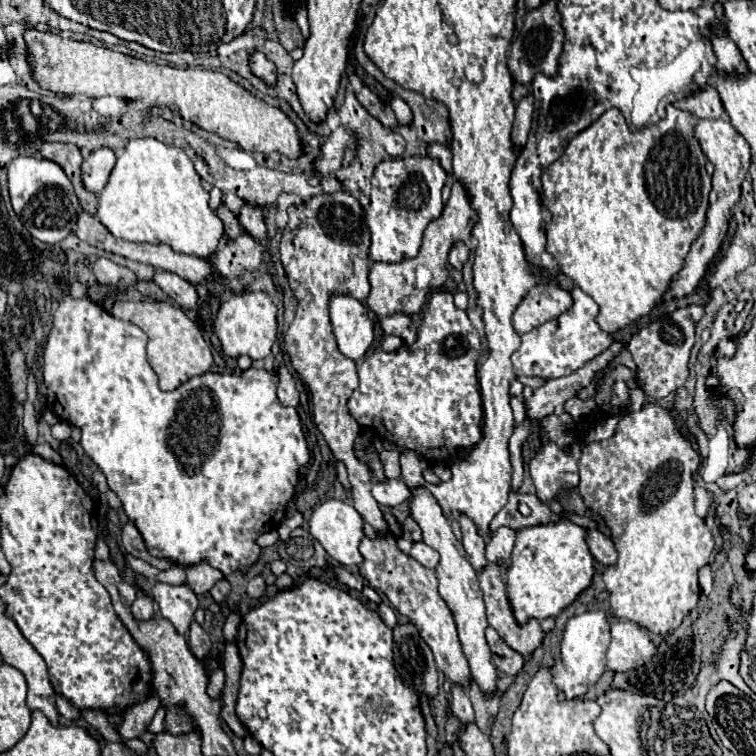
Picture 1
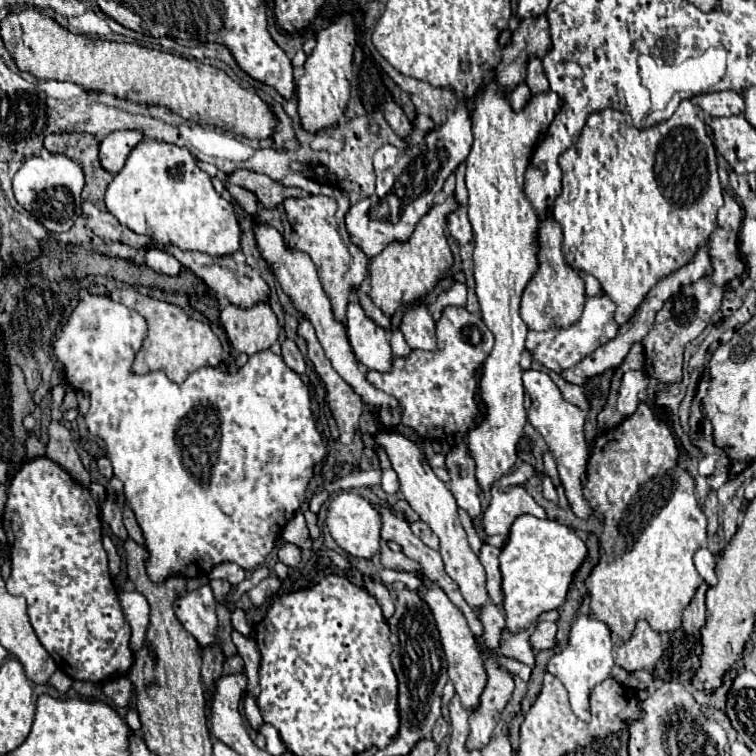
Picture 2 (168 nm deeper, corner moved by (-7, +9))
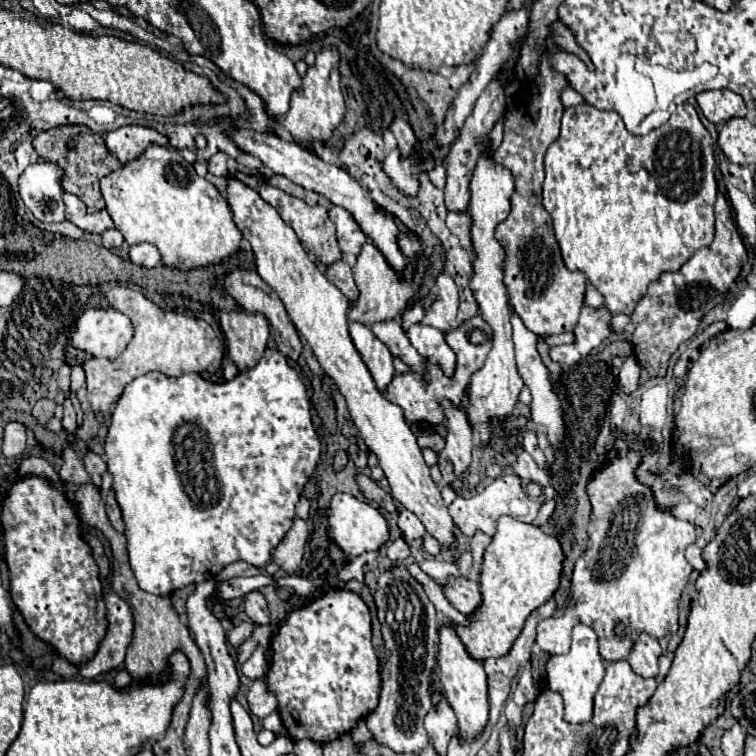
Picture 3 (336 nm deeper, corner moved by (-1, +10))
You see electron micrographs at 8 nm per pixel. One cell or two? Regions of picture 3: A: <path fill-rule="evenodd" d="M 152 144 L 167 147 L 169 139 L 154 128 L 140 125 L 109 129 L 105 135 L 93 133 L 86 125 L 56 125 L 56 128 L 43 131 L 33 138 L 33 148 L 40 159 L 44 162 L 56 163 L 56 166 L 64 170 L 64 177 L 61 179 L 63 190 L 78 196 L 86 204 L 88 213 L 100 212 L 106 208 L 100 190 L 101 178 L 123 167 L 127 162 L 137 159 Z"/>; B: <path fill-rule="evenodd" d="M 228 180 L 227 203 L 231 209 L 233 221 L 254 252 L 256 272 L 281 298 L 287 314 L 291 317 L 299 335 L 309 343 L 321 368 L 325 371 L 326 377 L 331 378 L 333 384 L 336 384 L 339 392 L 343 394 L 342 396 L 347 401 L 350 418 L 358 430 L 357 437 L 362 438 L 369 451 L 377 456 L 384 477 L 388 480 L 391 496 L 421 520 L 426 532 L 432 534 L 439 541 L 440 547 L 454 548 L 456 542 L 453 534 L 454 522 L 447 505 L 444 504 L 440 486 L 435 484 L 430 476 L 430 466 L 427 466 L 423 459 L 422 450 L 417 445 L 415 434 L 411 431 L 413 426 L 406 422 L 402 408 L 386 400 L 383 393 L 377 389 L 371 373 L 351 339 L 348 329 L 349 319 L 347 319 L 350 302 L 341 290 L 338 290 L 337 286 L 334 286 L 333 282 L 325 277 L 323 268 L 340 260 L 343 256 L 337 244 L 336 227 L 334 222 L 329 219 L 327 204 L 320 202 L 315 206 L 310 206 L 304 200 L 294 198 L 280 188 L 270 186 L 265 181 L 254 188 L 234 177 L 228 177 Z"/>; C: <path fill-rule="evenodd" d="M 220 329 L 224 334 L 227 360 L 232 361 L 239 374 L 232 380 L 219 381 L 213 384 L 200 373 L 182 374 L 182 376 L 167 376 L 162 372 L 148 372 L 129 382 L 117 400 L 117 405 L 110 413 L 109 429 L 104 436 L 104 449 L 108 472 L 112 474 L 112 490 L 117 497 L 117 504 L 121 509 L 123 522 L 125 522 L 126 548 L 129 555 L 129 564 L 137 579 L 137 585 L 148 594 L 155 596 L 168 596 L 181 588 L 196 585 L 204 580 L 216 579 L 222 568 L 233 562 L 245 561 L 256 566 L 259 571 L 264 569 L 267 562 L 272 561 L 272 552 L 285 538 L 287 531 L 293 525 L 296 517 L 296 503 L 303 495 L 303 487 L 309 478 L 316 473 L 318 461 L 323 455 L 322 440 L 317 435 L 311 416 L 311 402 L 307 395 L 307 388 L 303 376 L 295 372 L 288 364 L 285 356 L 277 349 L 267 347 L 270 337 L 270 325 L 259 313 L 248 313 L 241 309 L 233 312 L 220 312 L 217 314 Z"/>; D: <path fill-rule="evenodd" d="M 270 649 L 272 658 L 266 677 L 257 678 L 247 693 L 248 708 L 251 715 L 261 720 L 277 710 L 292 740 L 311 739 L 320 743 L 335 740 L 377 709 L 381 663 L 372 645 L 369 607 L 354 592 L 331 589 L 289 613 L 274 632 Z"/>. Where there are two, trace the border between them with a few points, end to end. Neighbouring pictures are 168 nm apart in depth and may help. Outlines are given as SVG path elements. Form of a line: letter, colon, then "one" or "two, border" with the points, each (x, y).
A: two, border (104, 135), (103, 138), (108, 151), (123, 165)
B: two, border (257, 188), (258, 193), (278, 211), (280, 217), (292, 229), (300, 243), (322, 268)
C: two, border (267, 347), (254, 365), (240, 371)
D: two, border (266, 677), (265, 684), (277, 700), (276, 709)

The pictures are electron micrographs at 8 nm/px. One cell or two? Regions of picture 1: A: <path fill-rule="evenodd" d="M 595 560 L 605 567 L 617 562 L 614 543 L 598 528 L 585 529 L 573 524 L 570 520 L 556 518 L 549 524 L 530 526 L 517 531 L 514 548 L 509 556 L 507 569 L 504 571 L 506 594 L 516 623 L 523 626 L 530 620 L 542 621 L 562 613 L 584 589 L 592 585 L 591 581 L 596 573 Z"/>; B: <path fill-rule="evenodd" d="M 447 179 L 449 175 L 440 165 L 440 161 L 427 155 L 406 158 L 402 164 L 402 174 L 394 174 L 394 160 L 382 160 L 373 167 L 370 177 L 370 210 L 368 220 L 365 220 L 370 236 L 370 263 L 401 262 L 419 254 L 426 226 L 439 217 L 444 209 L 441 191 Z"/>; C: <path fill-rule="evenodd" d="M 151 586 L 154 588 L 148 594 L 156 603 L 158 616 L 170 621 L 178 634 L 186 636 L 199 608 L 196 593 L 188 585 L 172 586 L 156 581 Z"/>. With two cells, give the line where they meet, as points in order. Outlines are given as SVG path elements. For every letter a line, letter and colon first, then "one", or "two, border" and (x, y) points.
A: two, border (585, 529), (584, 541), (587, 544), (589, 553), (595, 559)
B: one
C: one

